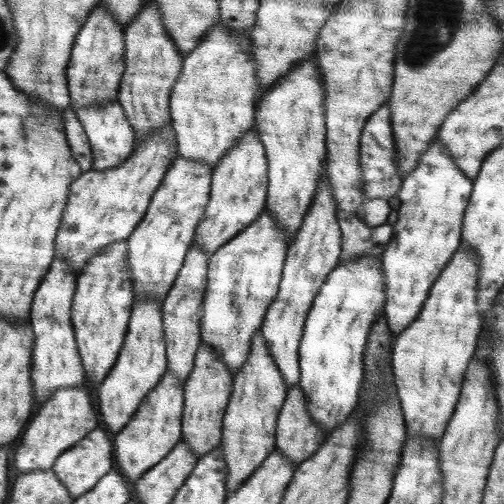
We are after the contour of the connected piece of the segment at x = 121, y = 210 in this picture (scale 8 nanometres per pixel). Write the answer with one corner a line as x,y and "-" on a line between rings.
171,123
163,128
162,132
154,132
147,136
146,140
141,140
126,163
120,164
116,168
108,168
107,171
91,170
84,173
71,184
71,194
67,202
67,208
63,212
62,226
59,228
58,239
55,241
55,249
58,255
67,260
72,266
72,271
76,275
83,274
88,262
100,254
104,248
111,247
112,244
128,240
139,223
146,218
148,207
154,198
155,192
162,186
163,180
167,177
167,172
171,169
173,159
177,156
178,146
175,130

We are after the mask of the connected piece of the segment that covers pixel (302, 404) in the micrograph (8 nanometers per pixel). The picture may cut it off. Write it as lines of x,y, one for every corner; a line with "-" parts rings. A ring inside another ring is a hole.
300,384
290,388
278,418
275,448
296,466
310,459
328,435
310,415
309,409
310,401

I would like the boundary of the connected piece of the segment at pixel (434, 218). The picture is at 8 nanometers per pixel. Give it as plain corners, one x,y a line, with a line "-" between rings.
438,139
433,140
428,150
423,152
415,171
404,177
404,184
398,192
400,206
397,221
393,224
393,236
381,256
387,281
387,304
383,315
392,333
400,334
415,322
426,304
431,288
435,286
436,279
462,246
463,218
470,203
470,190
471,177
459,169
454,157

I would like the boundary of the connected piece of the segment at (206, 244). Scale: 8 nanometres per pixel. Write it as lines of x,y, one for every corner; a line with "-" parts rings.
253,128
239,140
224,158
213,168
210,202
206,216
198,226
194,246
201,246
208,258
224,244
230,243
240,231
256,222
266,210
267,195
270,185
266,176
266,147
262,145
259,133

